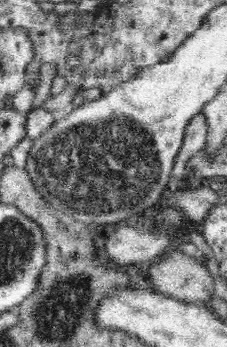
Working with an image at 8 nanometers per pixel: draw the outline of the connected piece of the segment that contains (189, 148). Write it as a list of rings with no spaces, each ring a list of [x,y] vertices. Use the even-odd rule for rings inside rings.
[[[202,111],[190,120],[185,133],[184,144],[182,144],[182,148],[180,148],[181,152],[177,159],[175,172],[172,174],[175,180],[182,180],[186,178],[186,171],[184,171],[184,168],[186,168],[186,162],[188,162],[188,158],[190,158],[192,154],[196,154],[198,149],[205,146],[208,130],[209,125],[207,117]]]

